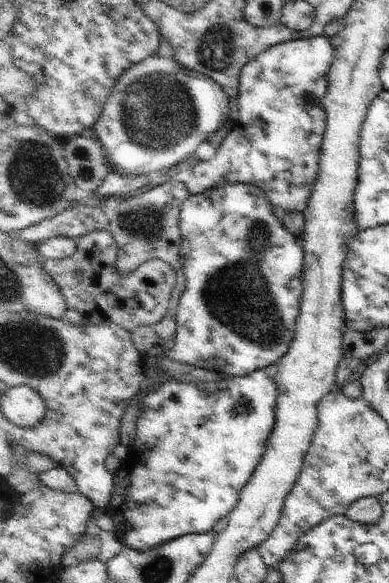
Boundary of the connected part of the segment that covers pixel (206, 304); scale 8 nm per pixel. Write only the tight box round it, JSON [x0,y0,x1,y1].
[167,182,307,377]

